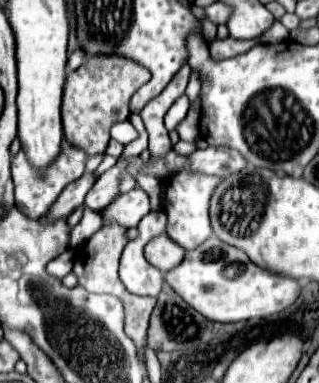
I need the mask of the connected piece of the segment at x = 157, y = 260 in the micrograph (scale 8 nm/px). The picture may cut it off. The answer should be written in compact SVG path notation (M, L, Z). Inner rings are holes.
M167 235L153 237L153 241L149 241L149 245L145 245L145 257L147 257L147 261L151 265L155 265L163 273L167 273L175 265L179 265L183 255L185 255L185 249L181 249Z

